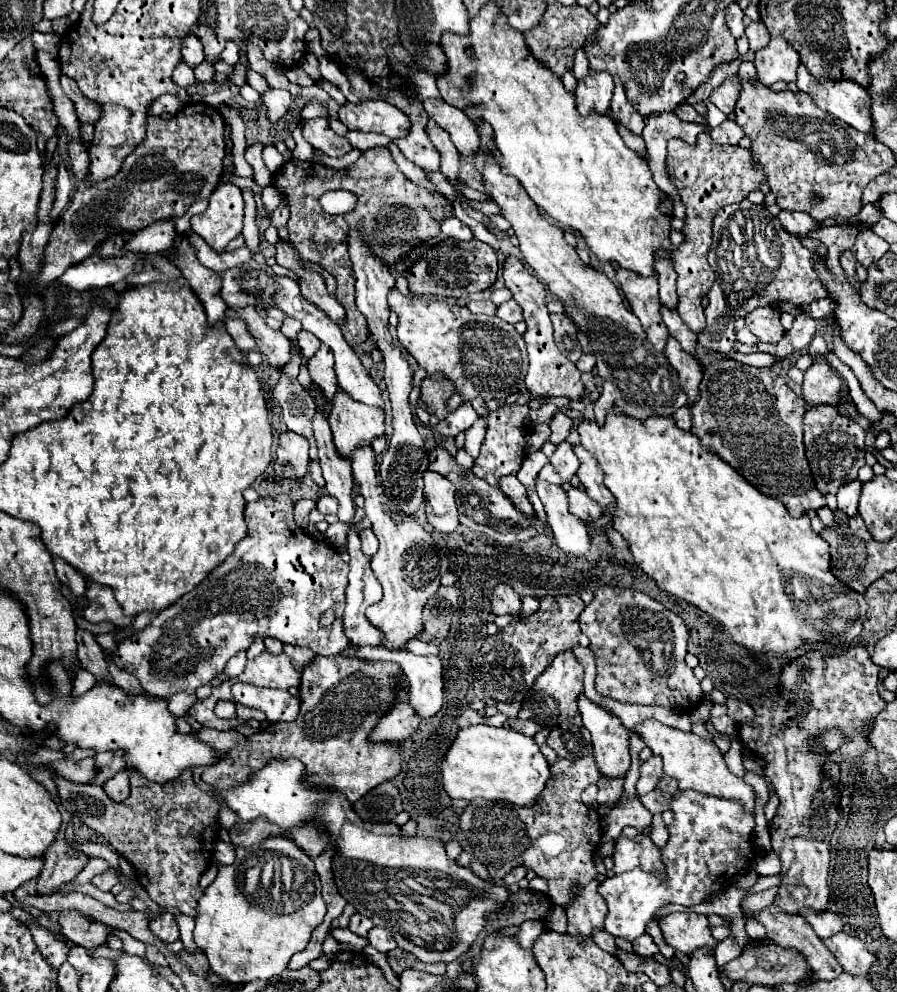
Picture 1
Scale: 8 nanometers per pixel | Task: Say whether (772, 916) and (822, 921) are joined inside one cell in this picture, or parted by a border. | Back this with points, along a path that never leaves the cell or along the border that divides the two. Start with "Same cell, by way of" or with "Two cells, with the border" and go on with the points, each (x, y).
Two cells, with the border (799, 913), (805, 918), (805, 921), (809, 922), (809, 925), (812, 926), (814, 932), (816, 932), (816, 934), (824, 941)

